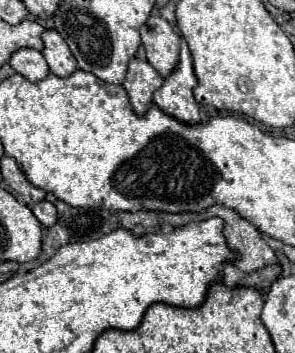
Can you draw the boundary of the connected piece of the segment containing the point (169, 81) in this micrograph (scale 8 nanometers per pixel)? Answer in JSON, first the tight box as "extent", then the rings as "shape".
{"extent":[154,39,200,123],"shape":[[[184,39],[180,47],[180,63],[170,73],[162,87],[154,93],[154,103],[166,111],[168,115],[176,117],[178,121],[184,123],[198,123],[200,113],[198,113],[198,103],[192,95],[192,89],[196,87],[196,75],[193,70],[192,55]]]}

